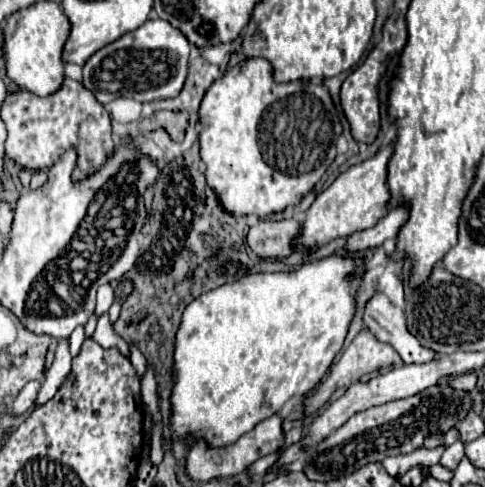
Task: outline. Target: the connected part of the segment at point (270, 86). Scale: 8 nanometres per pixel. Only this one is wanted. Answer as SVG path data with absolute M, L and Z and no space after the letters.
M264 57L246 59L212 83L200 105L200 123L200 155L206 163L208 185L220 197L228 213L256 217L280 213L286 207L298 205L334 161L334 139L342 133L338 111L324 85L312 85L310 81L276 83L272 65Z

